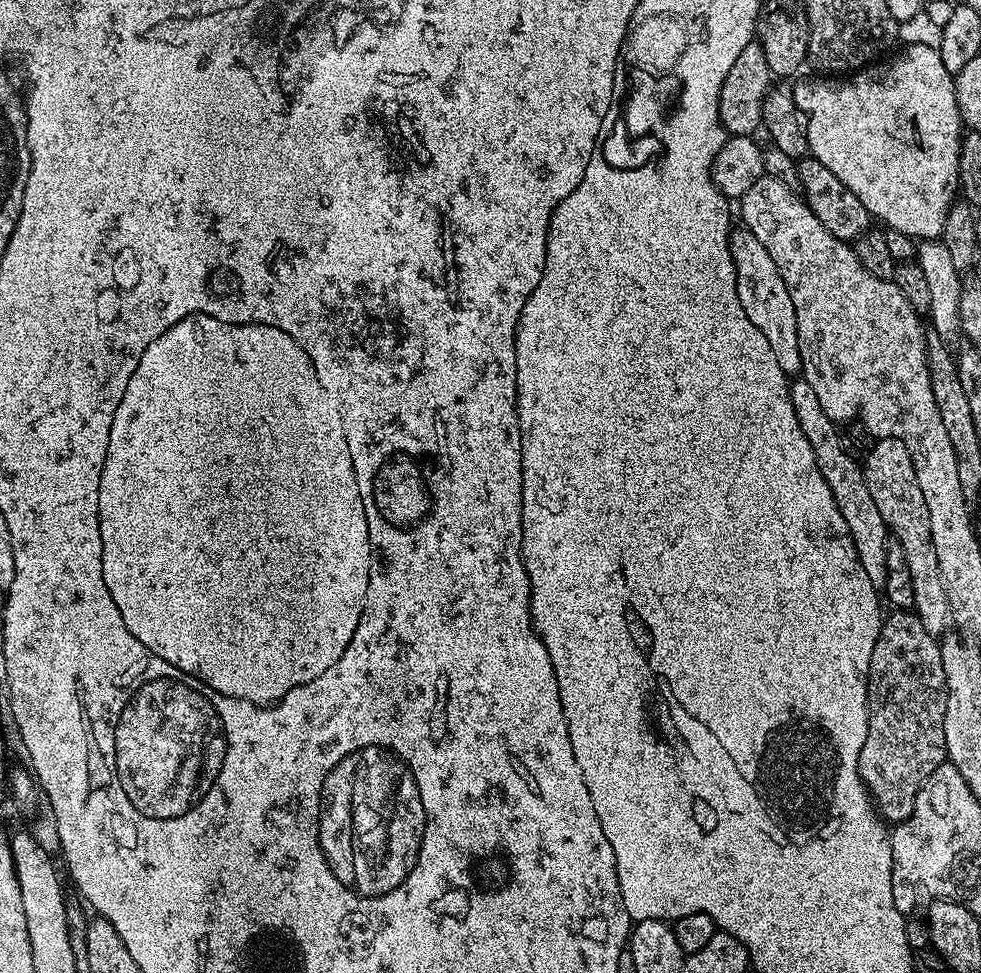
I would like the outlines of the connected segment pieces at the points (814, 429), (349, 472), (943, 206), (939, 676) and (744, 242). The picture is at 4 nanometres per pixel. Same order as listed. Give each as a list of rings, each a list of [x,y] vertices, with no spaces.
[[[802,378],[791,381],[788,397],[794,406],[794,414],[798,416],[798,426],[802,434],[806,434],[806,442],[810,442],[810,450],[814,450],[814,458],[818,462],[818,470],[822,470],[822,478],[826,478],[826,486],[830,486],[830,494],[834,494],[834,502],[838,502],[838,510],[846,522],[846,530],[850,530],[850,538],[854,542],[854,550],[858,550],[858,562],[862,562],[862,570],[870,577],[870,582],[878,590],[886,586],[886,546],[890,533],[882,514],[878,514],[878,506],[866,490],[866,478],[861,461],[847,455],[841,447],[841,429],[837,421],[832,420],[826,410],[818,402],[810,382]]]
[[[188,316],[178,322],[166,334],[162,334],[142,354],[142,358],[134,374],[130,378],[130,386],[126,386],[126,394],[114,414],[114,422],[110,430],[110,446],[106,450],[106,462],[100,471],[98,482],[98,522],[102,534],[102,578],[112,588],[112,596],[116,596],[116,604],[120,604],[120,612],[124,612],[124,620],[128,620],[128,628],[144,640],[144,644],[152,644],[160,656],[168,656],[172,664],[180,664],[180,668],[192,668],[192,672],[200,672],[204,680],[212,680],[216,688],[224,688],[224,692],[232,692],[232,696],[248,696],[248,700],[272,700],[272,696],[280,696],[280,692],[291,690],[294,686],[302,686],[318,674],[330,670],[338,658],[350,646],[350,638],[354,638],[354,630],[358,630],[358,622],[362,618],[366,590],[370,582],[372,569],[372,547],[370,534],[366,526],[366,510],[362,506],[362,494],[358,494],[358,482],[354,474],[354,462],[350,458],[350,446],[346,446],[342,418],[338,414],[338,406],[322,390],[322,382],[318,382],[318,374],[299,344],[290,334],[265,324],[227,324],[213,316]]]
[[[905,44],[901,52],[889,64],[872,62],[867,66],[845,75],[843,78],[816,78],[820,80],[804,80],[797,88],[791,89],[792,98],[796,103],[801,117],[806,118],[806,133],[808,138],[808,151],[818,162],[840,178],[854,194],[872,218],[881,220],[885,229],[900,232],[903,236],[911,236],[917,241],[934,240],[943,233],[944,219],[950,206],[957,199],[960,175],[958,174],[958,158],[960,157],[960,137],[962,135],[962,121],[960,111],[956,105],[956,81],[953,73],[942,66],[939,51],[930,46]]]
[[[892,610],[883,617],[874,654],[870,654],[868,671],[868,729],[866,742],[858,758],[858,770],[881,817],[888,822],[899,822],[910,816],[924,779],[934,774],[936,767],[945,763],[946,734],[946,674],[942,670],[940,640],[931,636],[912,610]]]
[[[745,227],[733,229],[729,235],[731,260],[735,266],[735,286],[738,290],[738,300],[746,318],[761,330],[770,345],[770,350],[777,359],[778,366],[787,376],[799,375],[801,366],[801,351],[798,347],[797,315],[794,311],[794,302],[790,299],[785,280],[778,272],[770,252],[754,233]]]

